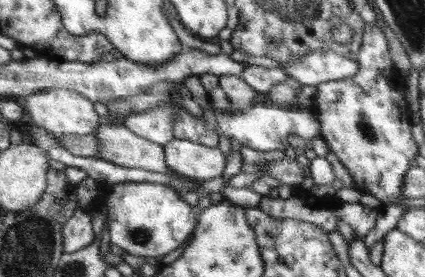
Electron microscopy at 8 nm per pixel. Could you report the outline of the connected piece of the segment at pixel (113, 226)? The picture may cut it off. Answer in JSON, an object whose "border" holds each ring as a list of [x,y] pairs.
{"border":[[[124,182],[115,184],[114,195],[109,196],[108,233],[115,250],[160,258],[180,247],[196,225],[196,206],[188,205],[175,190],[163,184]]]}

